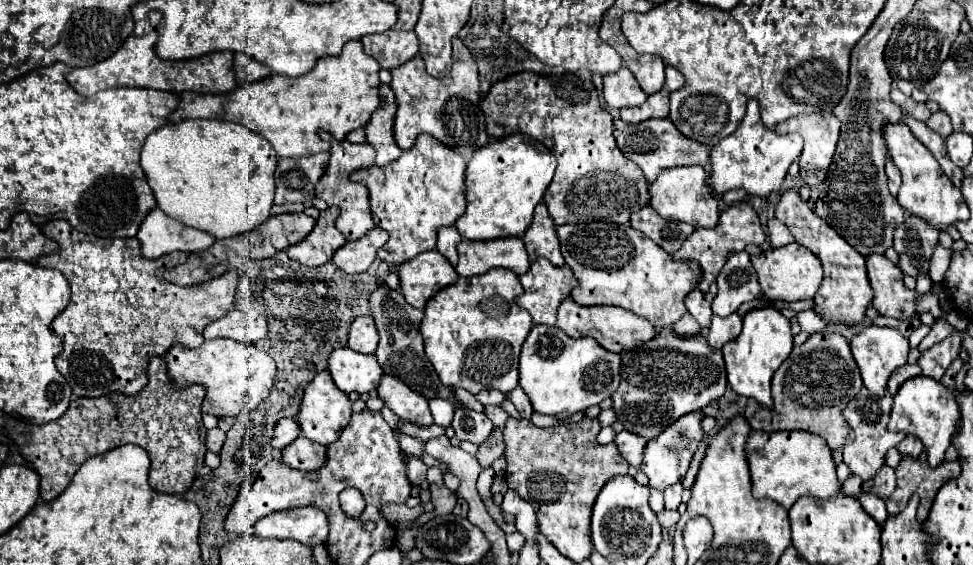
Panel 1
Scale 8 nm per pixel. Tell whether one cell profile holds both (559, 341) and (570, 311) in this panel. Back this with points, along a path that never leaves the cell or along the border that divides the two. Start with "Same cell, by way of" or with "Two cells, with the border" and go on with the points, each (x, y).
Two cells, with the border (556, 325), (565, 334), (571, 336), (571, 338), (590, 336), (597, 340), (603, 348), (609, 350), (609, 352), (622, 355)

